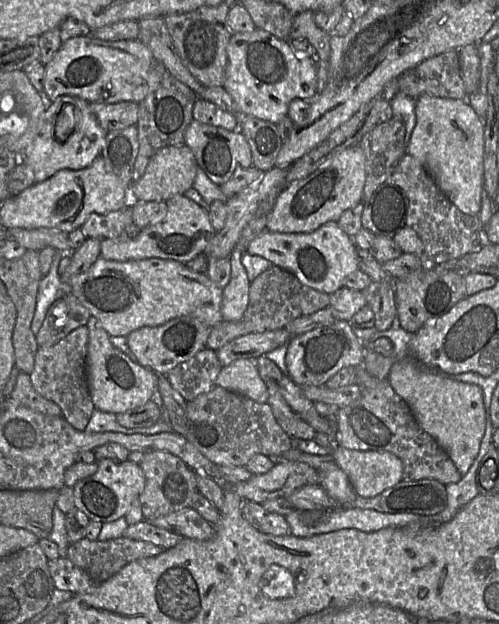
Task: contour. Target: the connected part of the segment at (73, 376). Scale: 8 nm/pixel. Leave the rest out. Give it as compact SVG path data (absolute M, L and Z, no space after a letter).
M85 325L76 328L52 346L38 346L34 368L29 374L35 391L45 399L55 402L66 421L79 431L85 430L95 410L86 374L88 339L89 331Z

